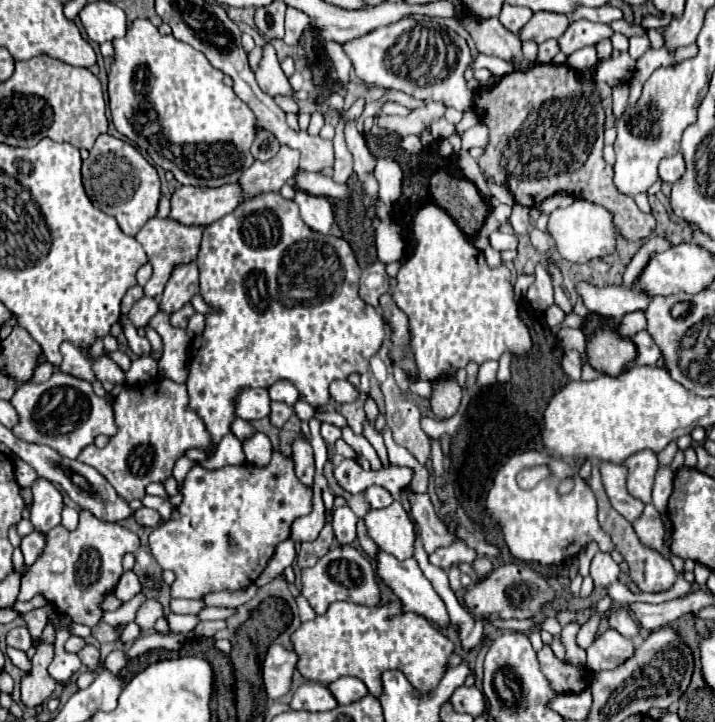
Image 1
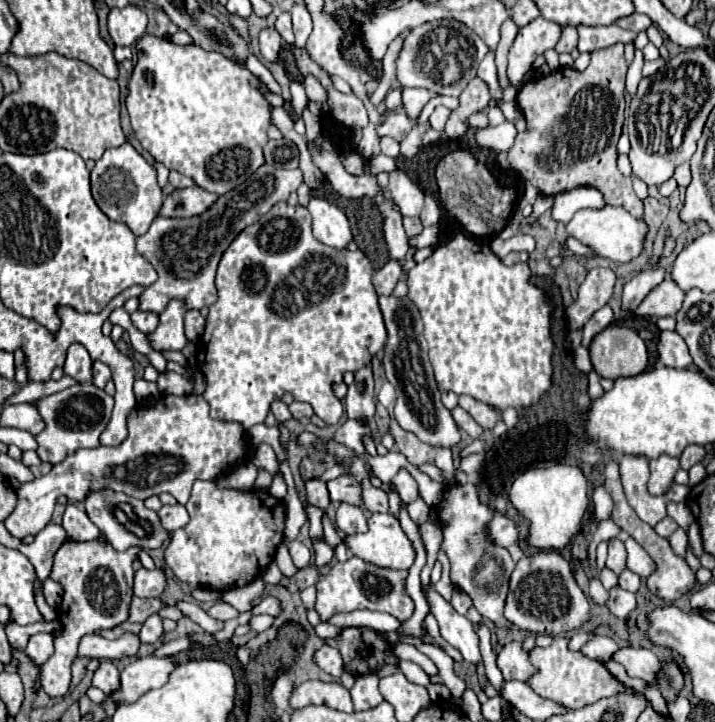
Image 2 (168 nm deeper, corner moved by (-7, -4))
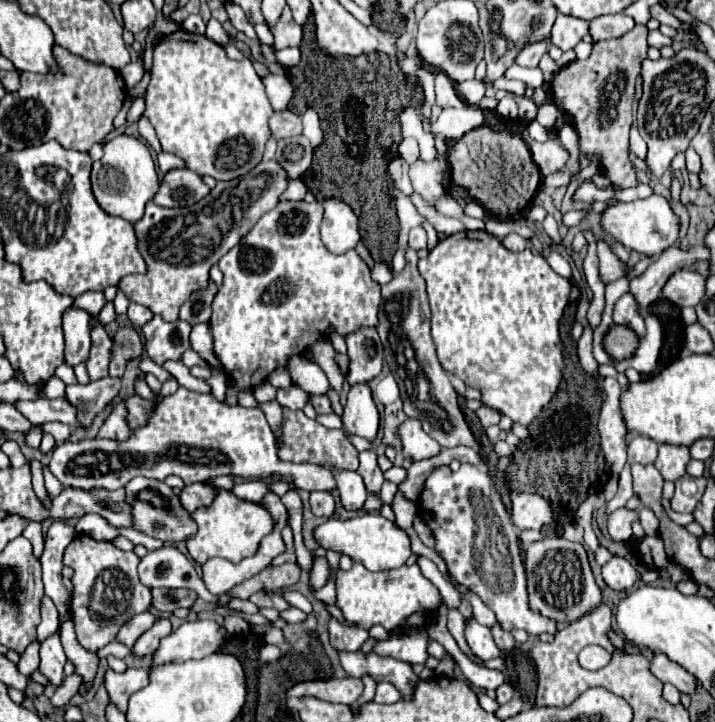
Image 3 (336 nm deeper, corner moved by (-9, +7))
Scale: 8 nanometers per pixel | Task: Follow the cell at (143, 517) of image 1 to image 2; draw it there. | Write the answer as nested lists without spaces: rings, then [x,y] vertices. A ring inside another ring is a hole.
[[[173,504],[173,506],[163,506],[159,510],[159,518],[161,518],[161,524],[165,530],[173,532],[181,526],[185,526],[189,522],[189,514],[185,510],[183,504]]]

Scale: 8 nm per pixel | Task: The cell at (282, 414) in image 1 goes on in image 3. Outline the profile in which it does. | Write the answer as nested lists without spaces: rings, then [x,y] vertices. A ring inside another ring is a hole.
[[[309,395],[309,403],[315,407],[317,413],[333,413],[325,395]]]

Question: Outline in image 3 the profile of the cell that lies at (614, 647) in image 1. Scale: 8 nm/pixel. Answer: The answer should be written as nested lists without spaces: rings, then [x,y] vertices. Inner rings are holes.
[[[655,653],[651,659],[651,673],[663,681],[663,683],[671,683],[675,685],[681,693],[693,693],[693,689],[697,687],[695,677],[691,677],[691,673],[687,673],[681,665],[673,663],[667,655],[663,653]]]

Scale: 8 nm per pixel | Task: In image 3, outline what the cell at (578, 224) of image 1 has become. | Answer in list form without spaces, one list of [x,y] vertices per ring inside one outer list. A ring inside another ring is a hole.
[[[651,195],[647,199],[637,199],[631,203],[613,203],[607,205],[601,213],[601,229],[611,235],[615,241],[623,243],[631,251],[639,251],[645,255],[661,255],[663,249],[671,247],[677,239],[679,219],[671,211],[671,205],[661,195]]]

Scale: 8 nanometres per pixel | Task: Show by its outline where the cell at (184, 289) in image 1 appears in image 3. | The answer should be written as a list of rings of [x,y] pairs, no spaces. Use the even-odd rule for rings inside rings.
[[[155,315],[147,325],[141,327],[145,337],[145,351],[157,363],[163,365],[167,359],[181,359],[181,353],[189,349],[189,331],[191,325],[187,321],[165,321],[163,317]]]

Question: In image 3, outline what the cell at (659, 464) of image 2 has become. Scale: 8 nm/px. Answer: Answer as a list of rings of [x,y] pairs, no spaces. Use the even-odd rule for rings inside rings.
[[[659,445],[655,467],[665,481],[677,481],[685,475],[685,465],[689,459],[689,449],[683,445]]]

